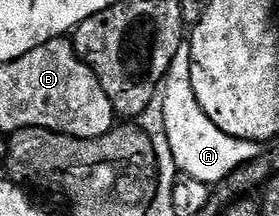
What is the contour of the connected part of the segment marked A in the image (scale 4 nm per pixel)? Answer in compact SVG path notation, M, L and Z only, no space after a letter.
M184 43L177 51L161 89L161 101L162 97L161 129L167 133L176 167L182 176L201 179L206 185L213 187L218 181L230 177L235 170L259 156L261 149L256 142L242 141L233 135L225 135L225 131L218 129L205 115L193 89L190 44Z

